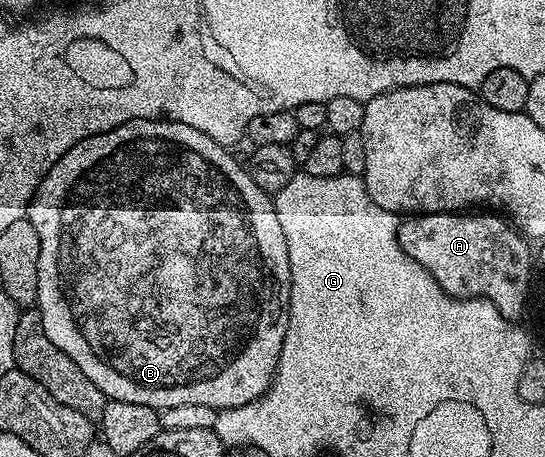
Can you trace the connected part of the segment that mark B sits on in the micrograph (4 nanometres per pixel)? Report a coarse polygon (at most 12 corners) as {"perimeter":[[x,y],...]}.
{"perimeter":[[181,122],[76,142],[26,216],[105,399],[268,391],[269,191]]}

